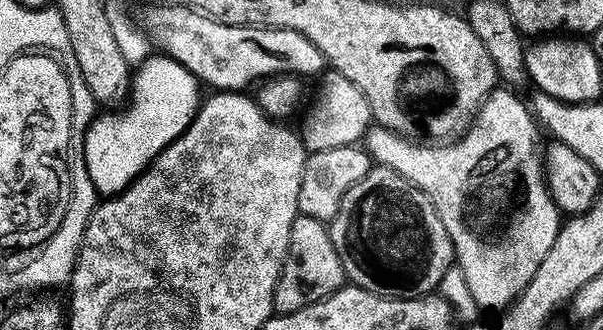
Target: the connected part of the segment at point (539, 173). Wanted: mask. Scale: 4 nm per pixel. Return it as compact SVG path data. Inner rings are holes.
M502 89L492 91L490 97L476 111L475 118L467 128L467 134L450 145L430 145L403 139L378 125L372 126L373 129L369 130L367 135L365 133L363 141L367 153L378 166L391 168L395 172L401 173L414 187L421 189L431 199L433 209L437 209L437 217L441 217L441 225L445 225L445 233L449 233L449 241L453 243L453 249L455 250L455 263L461 269L461 273L465 273L465 285L469 285L469 293L473 297L473 301L477 301L477 305L484 312L495 311L494 313L502 312L510 307L523 292L525 285L529 285L533 273L537 273L537 265L541 265L541 261L545 261L545 253L549 253L549 249L553 245L561 226L561 212L559 206L553 201L548 180L545 178L545 163L541 158L541 143L539 147L540 124L533 118L528 104L524 100L523 104L511 92L514 90L503 90L507 91L502 91Z

